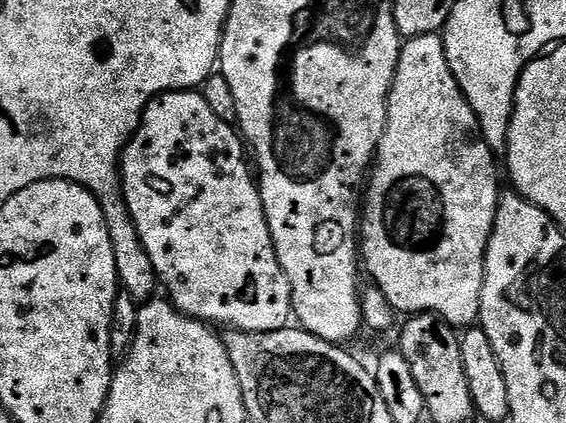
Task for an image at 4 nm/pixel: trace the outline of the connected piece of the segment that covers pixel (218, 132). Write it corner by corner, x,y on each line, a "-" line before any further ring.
199,91
161,93
158,97
151,98
147,104
147,109
143,112
143,121
139,124
139,129
132,137
131,142
127,144
127,148
124,149
121,158
123,192
131,212
131,218
141,235
141,243
145,247
145,251
149,251
149,259
153,259
153,267
159,276
160,286
164,290
167,288
168,294
166,293
166,296
180,313
204,323
210,323
215,327
223,325
222,327
227,329
240,329
246,333
268,333
269,331
286,329
290,322
287,320
292,320
293,317
291,284
275,254
275,244
265,219
256,174
253,172
252,166
250,169
246,159
243,158
245,142
237,132
236,126
232,122
230,125
201,94
202,92

